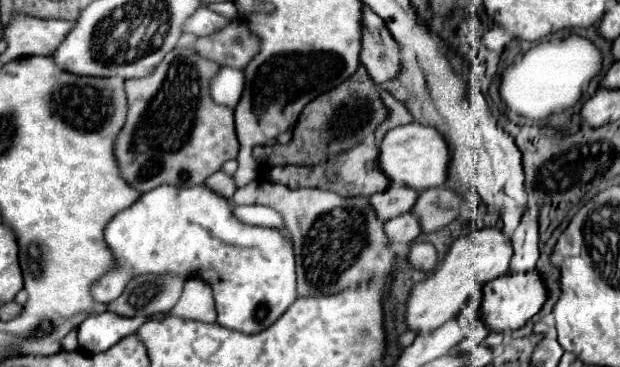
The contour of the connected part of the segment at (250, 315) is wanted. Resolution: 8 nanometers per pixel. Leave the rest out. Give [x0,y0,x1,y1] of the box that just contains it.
[92,183,296,333]

